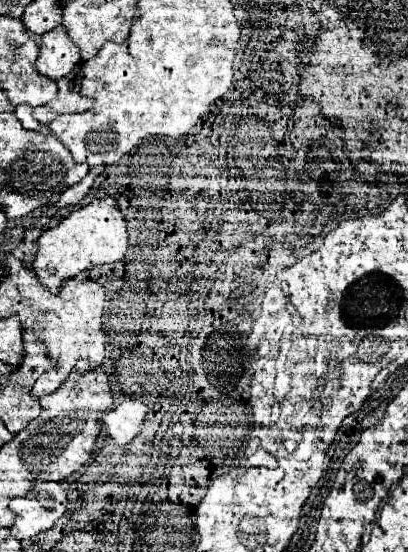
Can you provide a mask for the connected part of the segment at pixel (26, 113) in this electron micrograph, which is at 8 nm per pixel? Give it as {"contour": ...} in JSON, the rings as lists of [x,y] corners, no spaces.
{"contour":[[[20,104],[20,106],[16,106],[16,118],[22,122],[22,126],[26,128],[26,130],[40,130],[40,124],[38,124],[38,120],[34,120],[34,114],[32,114],[32,108],[28,106],[28,104]]]}

